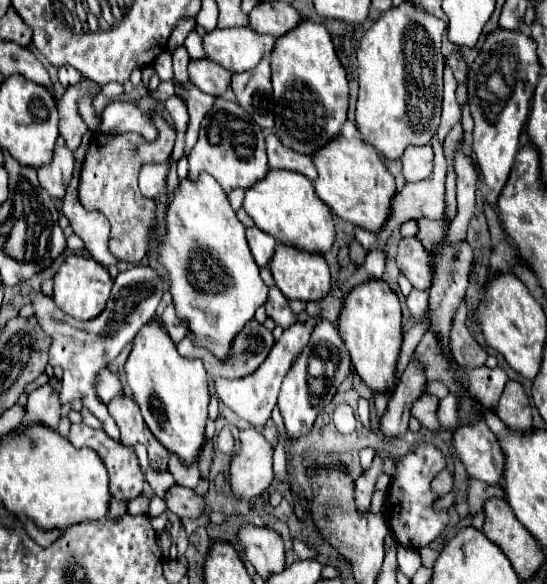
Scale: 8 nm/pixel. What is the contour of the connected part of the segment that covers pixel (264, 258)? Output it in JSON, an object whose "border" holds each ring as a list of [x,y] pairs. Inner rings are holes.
{"border":[[[257,226],[253,228],[247,228],[247,242],[249,242],[249,248],[251,248],[251,254],[257,262],[257,266],[267,266],[273,252],[275,252],[275,238],[265,234],[263,230],[259,230]]]}

